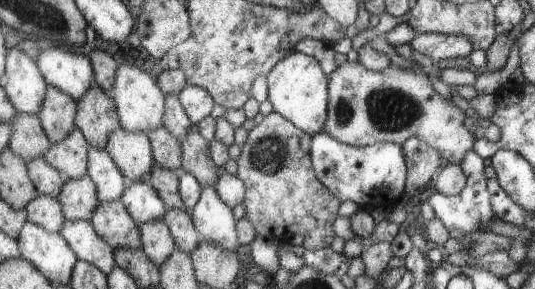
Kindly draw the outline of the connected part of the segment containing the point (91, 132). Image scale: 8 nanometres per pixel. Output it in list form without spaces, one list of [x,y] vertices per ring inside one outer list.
[[[92,81],[92,87],[84,93],[84,97],[80,97],[75,103],[78,108],[75,119],[76,128],[82,132],[89,147],[106,149],[110,134],[114,133],[116,129],[120,129],[118,109],[115,107],[115,100],[112,99],[111,94],[102,91],[99,84]]]

